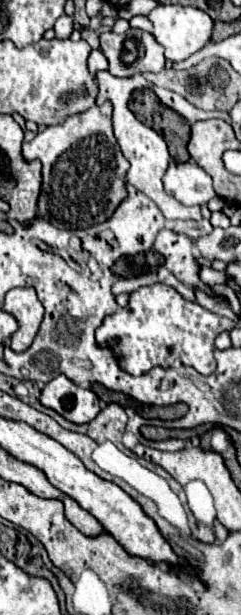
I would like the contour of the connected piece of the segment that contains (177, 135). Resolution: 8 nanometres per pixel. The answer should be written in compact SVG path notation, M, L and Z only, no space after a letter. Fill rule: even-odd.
M142 91L140 95L136 93L130 103L130 109L136 113L136 117L142 123L152 127L156 133L164 135L164 139L168 141L170 155L178 163L184 163L190 159L188 149L186 149L188 139L190 139L190 125L182 115L178 115L176 111L162 105L160 99L152 91ZM140 97L142 97L142 101L140 101Z

